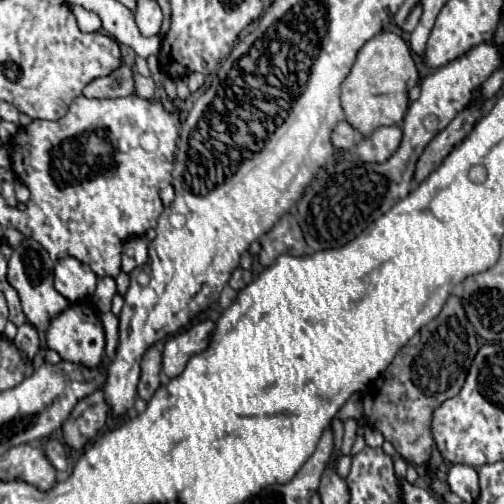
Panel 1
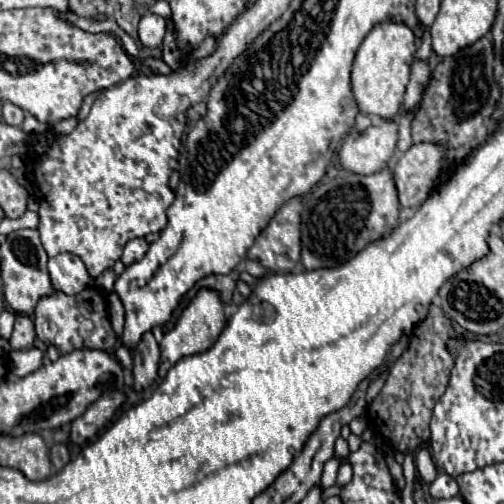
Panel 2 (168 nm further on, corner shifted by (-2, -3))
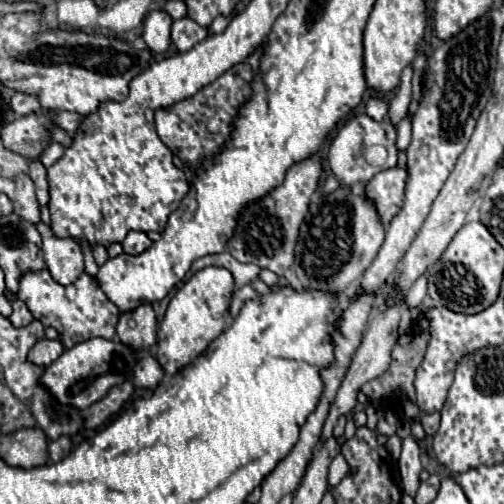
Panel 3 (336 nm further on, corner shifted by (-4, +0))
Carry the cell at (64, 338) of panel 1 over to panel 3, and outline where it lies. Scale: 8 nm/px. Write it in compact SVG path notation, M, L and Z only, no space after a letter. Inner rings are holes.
M37 270L37 272L25 272L19 278L19 292L17 298L27 304L31 314L47 328L53 326L59 332L59 340L65 344L65 348L75 346L77 342L85 342L89 338L101 336L101 338L115 338L115 326L117 326L117 314L119 308L109 302L105 292L99 288L97 280L83 272L73 284L61 286L55 282L49 274L49 270ZM93 298L95 298L95 310L93 310Z

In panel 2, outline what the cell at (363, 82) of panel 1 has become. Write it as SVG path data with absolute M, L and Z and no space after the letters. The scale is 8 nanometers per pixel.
M379 23L361 43L353 69L351 69L351 91L357 107L365 115L377 115L385 121L393 119L403 107L405 87L409 83L409 69L415 53L415 35L409 27L399 23Z

